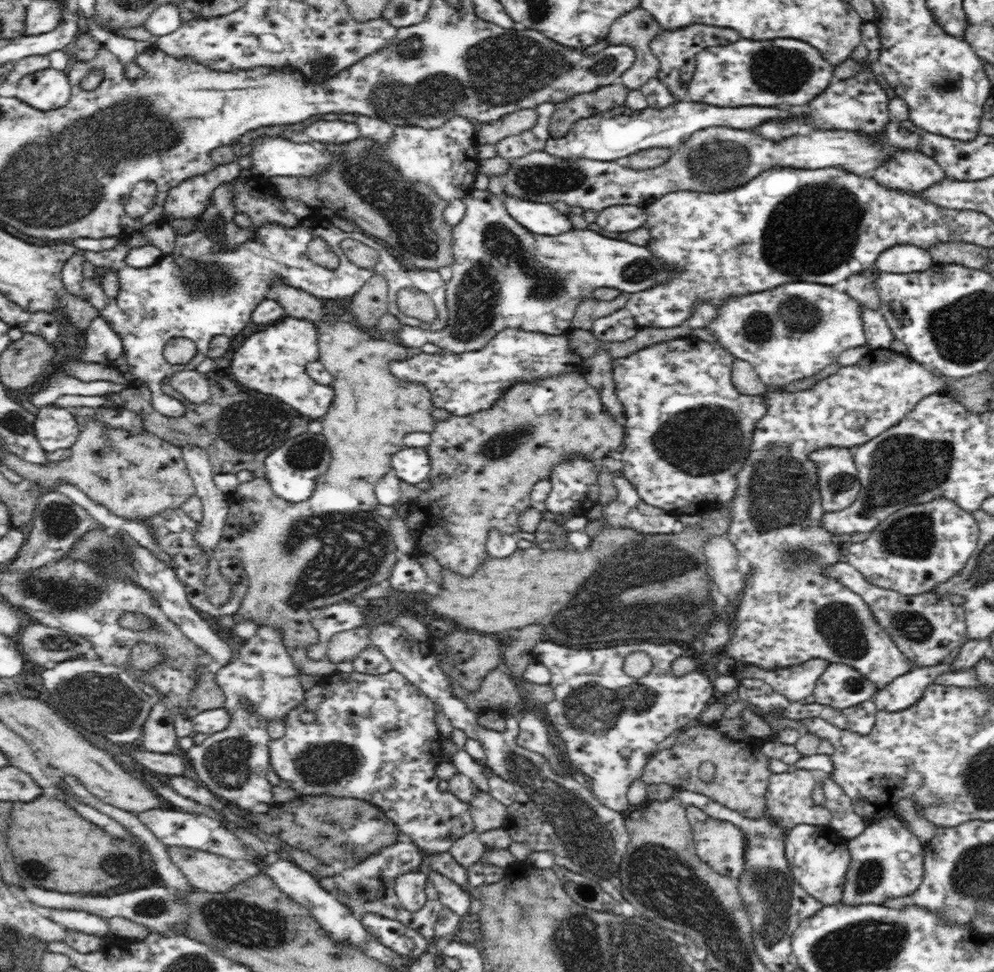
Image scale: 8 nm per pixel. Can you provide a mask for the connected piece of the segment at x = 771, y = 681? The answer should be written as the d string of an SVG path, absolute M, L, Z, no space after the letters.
M813 658L802 664L794 664L788 668L762 668L750 665L738 678L758 679L769 684L778 694L790 700L804 700L813 694L816 681L826 670L829 662L824 659Z

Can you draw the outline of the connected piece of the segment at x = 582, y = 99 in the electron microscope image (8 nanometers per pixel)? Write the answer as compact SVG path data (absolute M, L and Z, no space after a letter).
M621 82L598 87L592 92L576 94L554 103L549 124L549 136L564 136L568 128L583 118L588 118L625 104L629 88Z

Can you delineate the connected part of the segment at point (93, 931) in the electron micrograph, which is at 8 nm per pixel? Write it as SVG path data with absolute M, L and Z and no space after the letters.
M50 910L49 920L62 925L66 929L83 932L97 937L108 937L108 924L104 917L76 910Z

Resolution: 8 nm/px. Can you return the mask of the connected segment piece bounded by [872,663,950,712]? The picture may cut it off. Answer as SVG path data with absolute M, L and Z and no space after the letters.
M942 663L913 668L910 672L896 676L884 688L878 689L872 701L878 709L888 712L898 712L904 708L910 708L924 694L924 690L932 685L932 680L936 676L948 672L948 668L950 665Z

